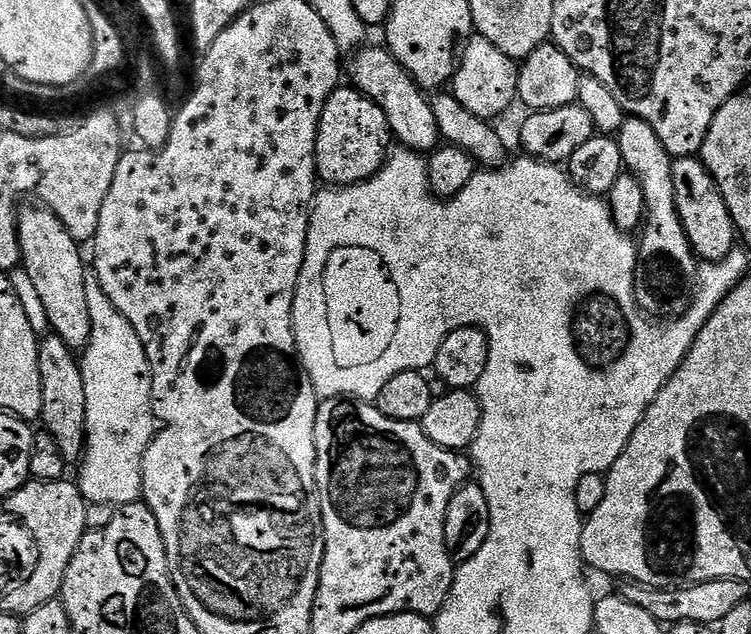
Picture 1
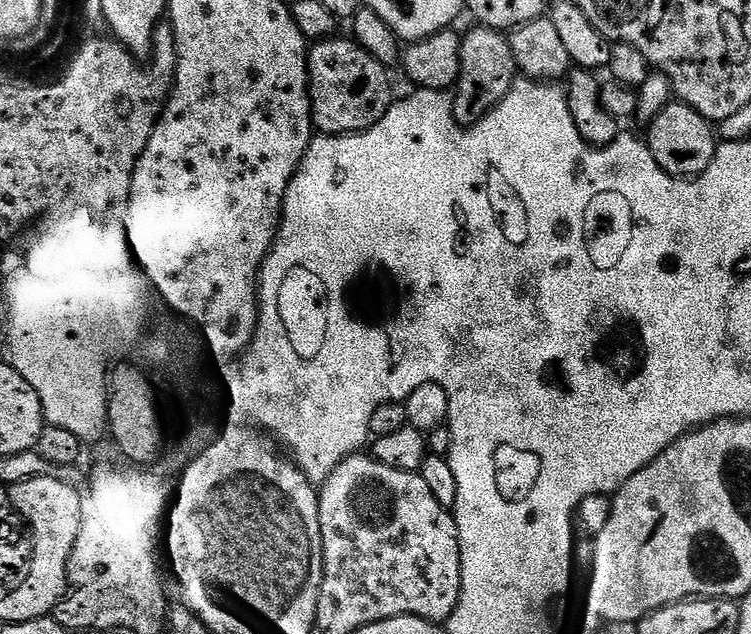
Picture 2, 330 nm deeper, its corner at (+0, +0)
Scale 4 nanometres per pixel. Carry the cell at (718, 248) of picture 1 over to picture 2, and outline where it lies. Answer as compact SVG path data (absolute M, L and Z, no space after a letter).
M683 102L668 104L647 125L648 149L657 162L677 178L691 178L705 172L718 147L718 132L713 121L707 120L698 110Z

